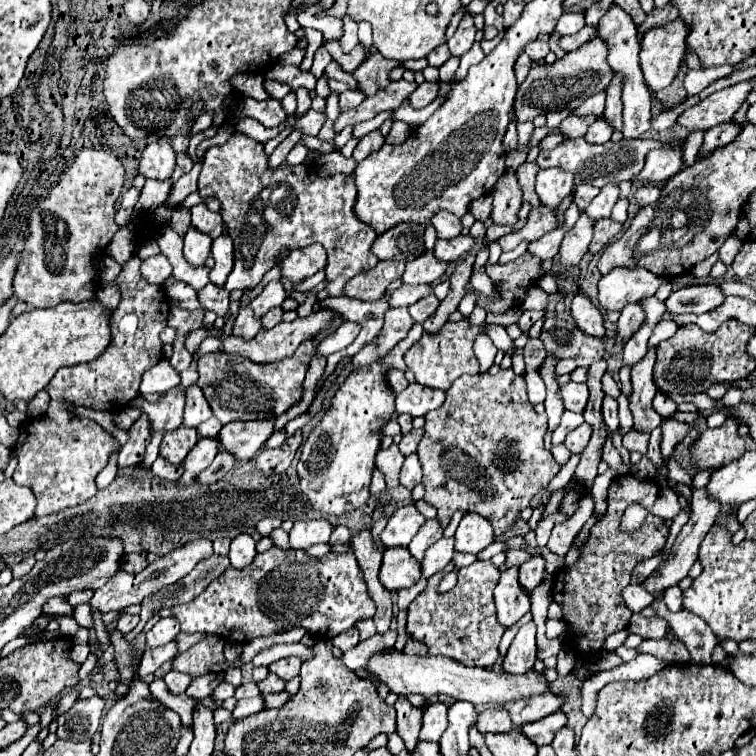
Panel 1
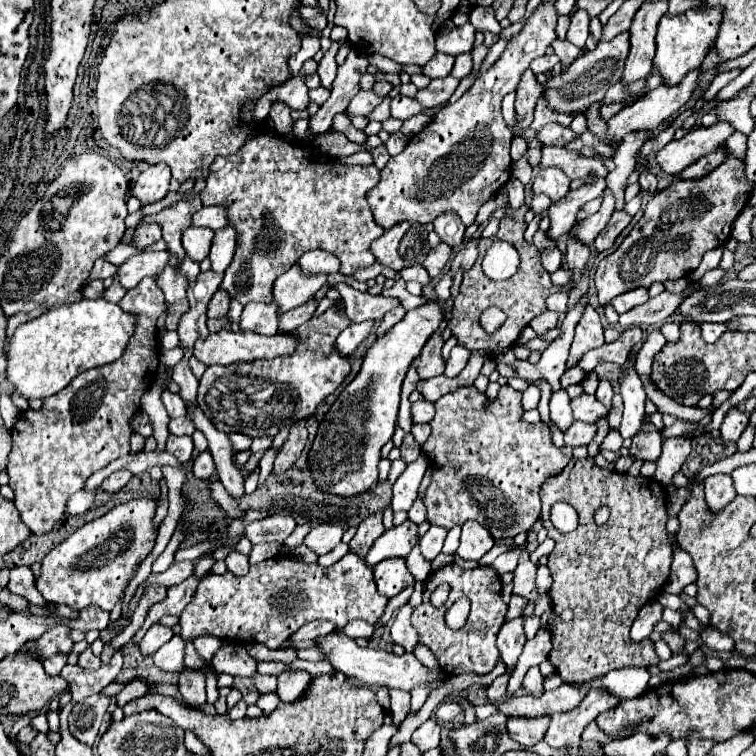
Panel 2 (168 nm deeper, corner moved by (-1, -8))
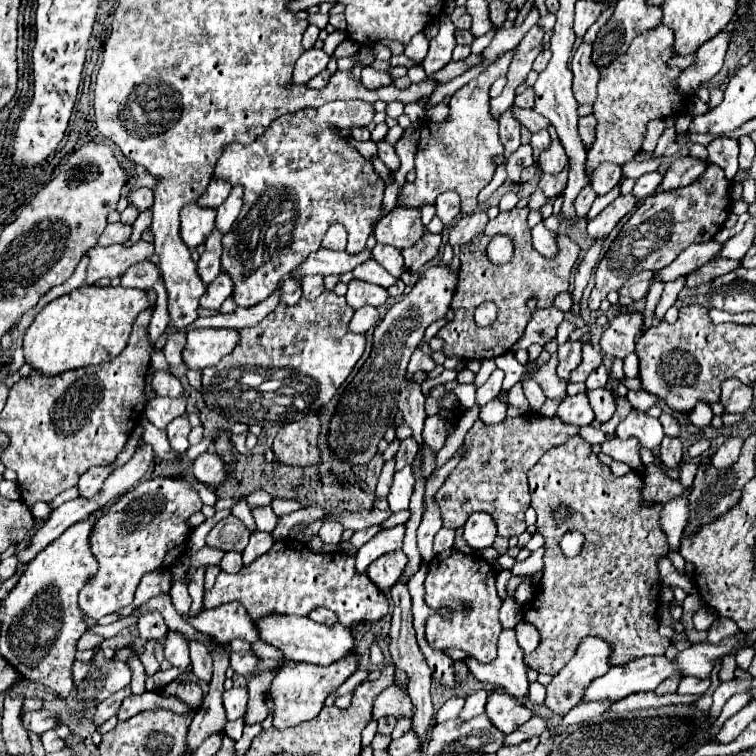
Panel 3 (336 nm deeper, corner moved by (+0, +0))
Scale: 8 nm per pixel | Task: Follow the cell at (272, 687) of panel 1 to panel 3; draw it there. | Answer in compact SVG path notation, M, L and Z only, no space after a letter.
M232 652L230 654L230 666L238 674L252 674L258 668L258 658L252 652Z

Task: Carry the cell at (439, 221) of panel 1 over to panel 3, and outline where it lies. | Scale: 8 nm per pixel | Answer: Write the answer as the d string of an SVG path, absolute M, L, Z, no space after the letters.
M452 190L440 194L434 202L436 206L436 216L446 224L446 226L452 226L454 224L454 218L460 214L460 196Z

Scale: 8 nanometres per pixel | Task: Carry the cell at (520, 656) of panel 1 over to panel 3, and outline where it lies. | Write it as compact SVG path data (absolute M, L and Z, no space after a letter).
M478 690L478 692L470 694L470 696L466 698L466 704L464 704L458 720L468 722L468 720L484 714L484 704L486 704L486 702L488 702L488 692L486 692L486 690Z

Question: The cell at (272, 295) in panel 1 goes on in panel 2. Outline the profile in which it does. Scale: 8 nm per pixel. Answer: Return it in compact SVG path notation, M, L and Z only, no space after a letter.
M291 266L281 274L273 284L273 302L279 306L279 312L289 312L299 304L305 304L315 296L315 292L327 282L327 276L301 276L297 266Z

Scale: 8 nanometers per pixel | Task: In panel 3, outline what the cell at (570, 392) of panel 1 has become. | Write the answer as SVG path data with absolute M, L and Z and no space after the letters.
M598 388L598 390L590 390L588 398L590 398L592 410L594 410L594 420L596 422L604 424L604 422L608 422L614 416L616 400L614 400L612 392L608 392L604 388Z

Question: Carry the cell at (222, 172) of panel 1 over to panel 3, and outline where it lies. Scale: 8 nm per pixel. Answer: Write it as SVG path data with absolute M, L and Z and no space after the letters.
M364 100L350 102L328 102L320 108L304 108L294 114L286 114L272 122L268 132L260 136L260 140L242 146L228 144L216 164L216 176L228 180L232 186L244 186L244 206L240 210L240 218L232 224L230 232L222 238L222 270L230 274L234 282L232 298L238 306L250 308L262 302L276 290L280 276L284 272L292 272L298 264L302 264L310 252L320 248L320 242L334 222L344 222L348 230L348 246L346 252L360 252L366 248L366 240L372 232L374 220L382 214L382 194L384 182L374 172L372 164L364 160L342 136L340 128L346 126L366 126L368 120L374 118L374 106L364 104Z

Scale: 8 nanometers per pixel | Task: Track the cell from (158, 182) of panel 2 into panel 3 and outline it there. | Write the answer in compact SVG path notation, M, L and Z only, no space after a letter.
M142 188L142 190L136 190L130 194L130 200L132 204L138 208L138 212L144 212L144 210L150 210L152 204L154 204L154 194L152 190L148 188Z

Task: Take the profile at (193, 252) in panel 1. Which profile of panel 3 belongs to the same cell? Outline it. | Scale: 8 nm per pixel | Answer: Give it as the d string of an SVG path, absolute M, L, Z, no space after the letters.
M186 204L182 208L180 234L184 244L188 244L188 248L204 244L204 240L214 228L214 216L216 216L214 208L202 208L198 204Z

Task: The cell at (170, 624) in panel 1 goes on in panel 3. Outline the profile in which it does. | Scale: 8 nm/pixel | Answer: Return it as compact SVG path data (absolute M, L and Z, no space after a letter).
M160 612L142 614L136 626L138 626L138 632L140 632L142 640L164 640L164 632L168 632Z

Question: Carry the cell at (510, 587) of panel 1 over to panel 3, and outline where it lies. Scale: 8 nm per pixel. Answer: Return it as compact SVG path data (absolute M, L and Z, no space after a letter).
M502 630L498 640L498 656L490 664L478 662L476 668L472 668L474 664L472 658L468 658L466 664L480 682L500 686L514 698L524 700L528 696L528 678L526 678L526 664L522 656L524 652L516 642L514 630Z

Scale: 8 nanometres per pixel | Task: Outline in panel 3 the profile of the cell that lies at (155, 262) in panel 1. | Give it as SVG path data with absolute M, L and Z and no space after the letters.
M140 240L138 244L134 244L132 248L126 246L92 246L86 256L88 256L88 268L86 268L86 280L84 284L94 284L100 278L118 278L122 276L128 266L146 260L146 256L150 256L154 252L154 246Z

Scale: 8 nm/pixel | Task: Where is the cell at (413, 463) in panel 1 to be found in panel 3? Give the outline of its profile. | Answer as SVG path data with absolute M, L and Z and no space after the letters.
M402 468L400 472L394 474L394 482L390 486L390 494L388 494L388 504L392 512L400 512L408 508L410 496L414 490L414 476L412 476L412 468Z

